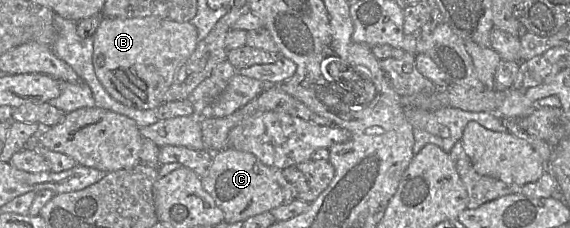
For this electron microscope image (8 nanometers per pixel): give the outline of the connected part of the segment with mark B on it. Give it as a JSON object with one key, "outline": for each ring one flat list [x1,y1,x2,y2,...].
{"outline":[[103,17,94,34,93,65,99,81,115,100,133,109,155,110,163,104,165,92,197,44,198,30,190,22]]}

